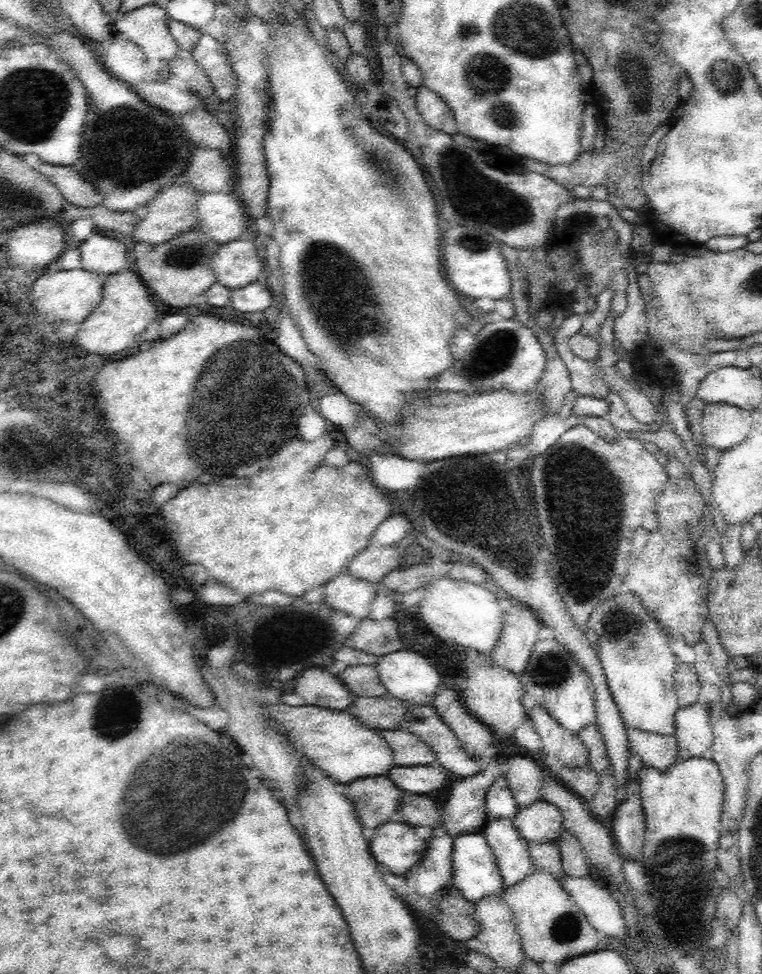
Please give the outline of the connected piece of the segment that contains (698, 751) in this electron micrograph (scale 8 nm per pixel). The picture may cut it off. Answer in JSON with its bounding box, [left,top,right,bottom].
[676,702,714,762]

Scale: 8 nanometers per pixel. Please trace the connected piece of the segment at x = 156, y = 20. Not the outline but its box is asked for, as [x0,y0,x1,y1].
[116,2,182,60]

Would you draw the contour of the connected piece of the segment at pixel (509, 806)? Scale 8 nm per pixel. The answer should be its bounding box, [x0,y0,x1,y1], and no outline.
[486,776,520,820]

